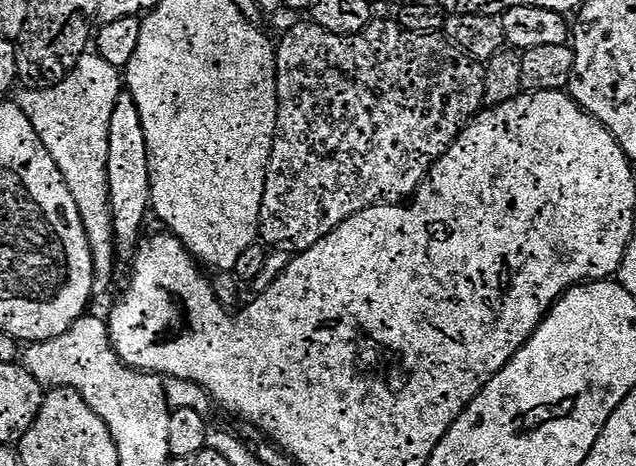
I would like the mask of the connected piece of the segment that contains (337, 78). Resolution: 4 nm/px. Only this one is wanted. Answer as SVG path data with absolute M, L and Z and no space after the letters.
M372 20L368 29L354 33L348 37L342 37L336 33L330 33L314 23L307 25L295 25L283 38L275 49L275 90L279 100L277 111L277 127L275 128L275 142L271 152L273 160L267 168L267 182L265 183L265 195L263 196L263 216L261 218L261 241L268 247L286 247L291 251L305 251L313 247L325 235L329 235L342 221L349 219L355 213L367 209L370 205L377 205L388 200L391 193L391 185L395 189L411 189L424 180L429 169L429 160L423 153L411 153L411 144L419 137L419 128L427 129L435 121L438 113L446 109L459 109L463 105L462 97L471 101L480 96L483 88L485 69L482 64L475 65L476 58L468 55L458 45L447 41L443 35L436 33L414 33L406 30L394 20Z

